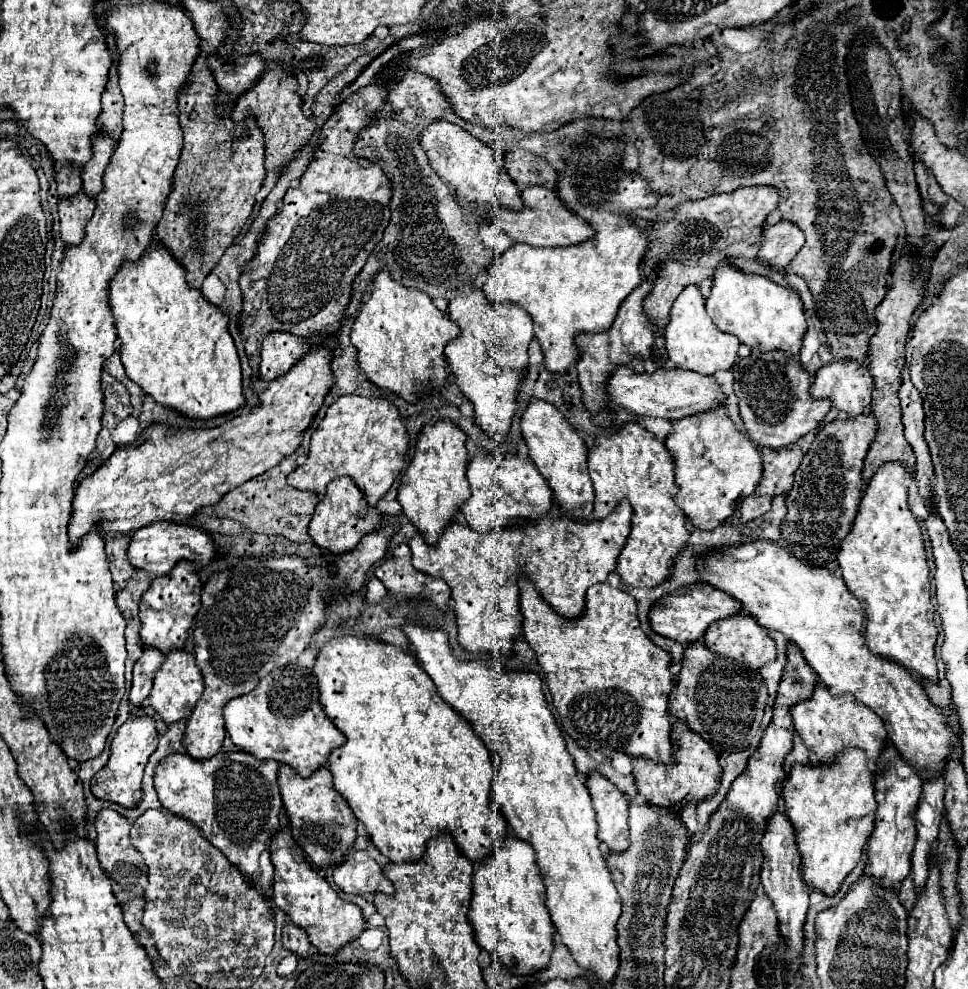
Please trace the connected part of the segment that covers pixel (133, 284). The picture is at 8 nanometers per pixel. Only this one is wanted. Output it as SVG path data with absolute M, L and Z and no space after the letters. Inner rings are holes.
M163 246L149 248L139 262L125 262L111 282L111 310L117 322L117 334L121 338L121 362L125 374L141 386L157 404L177 410L191 420L209 420L227 412L235 412L245 406L241 388L241 366L237 348L227 332L227 316L205 302L199 290L189 288L185 282L185 270Z

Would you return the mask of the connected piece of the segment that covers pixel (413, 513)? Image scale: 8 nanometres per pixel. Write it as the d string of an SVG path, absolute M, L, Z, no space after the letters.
M451 422L423 426L411 466L407 468L403 482L397 490L397 500L403 508L403 514L415 526L415 530L421 536L425 536L425 542L429 546L439 542L443 530L453 522L453 518L461 510L461 502L465 502L471 494L465 478L467 470L465 440L467 436Z

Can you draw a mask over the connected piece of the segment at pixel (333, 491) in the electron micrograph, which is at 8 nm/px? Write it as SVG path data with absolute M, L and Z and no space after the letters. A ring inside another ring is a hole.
M335 478L327 486L323 500L317 504L317 510L309 524L309 536L321 550L339 556L353 550L359 540L377 526L381 526L381 512L377 508L369 508L355 482L351 478Z

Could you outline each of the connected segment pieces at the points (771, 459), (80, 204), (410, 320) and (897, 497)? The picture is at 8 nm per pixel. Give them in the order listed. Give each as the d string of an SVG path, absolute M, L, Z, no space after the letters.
M797 444L785 450L763 448L761 456L763 456L763 478L757 484L755 494L767 494L767 496L787 494L793 486L793 474L803 458L801 448Z
M83 190L69 198L59 200L59 226L61 238L67 246L77 246L83 240L83 230L95 210L95 198Z
M387 270L375 276L373 288L351 330L357 362L371 384L401 396L409 404L417 404L425 392L447 384L449 374L443 350L451 340L459 338L459 328L447 314L435 308L427 294L403 288L389 278Z
M887 462L875 472L859 504L855 526L841 544L837 562L849 592L865 608L867 648L875 656L897 662L913 670L919 678L937 684L937 660L933 650L937 626L933 622L929 594L929 566L919 524L907 504L907 486L909 478L899 462Z

